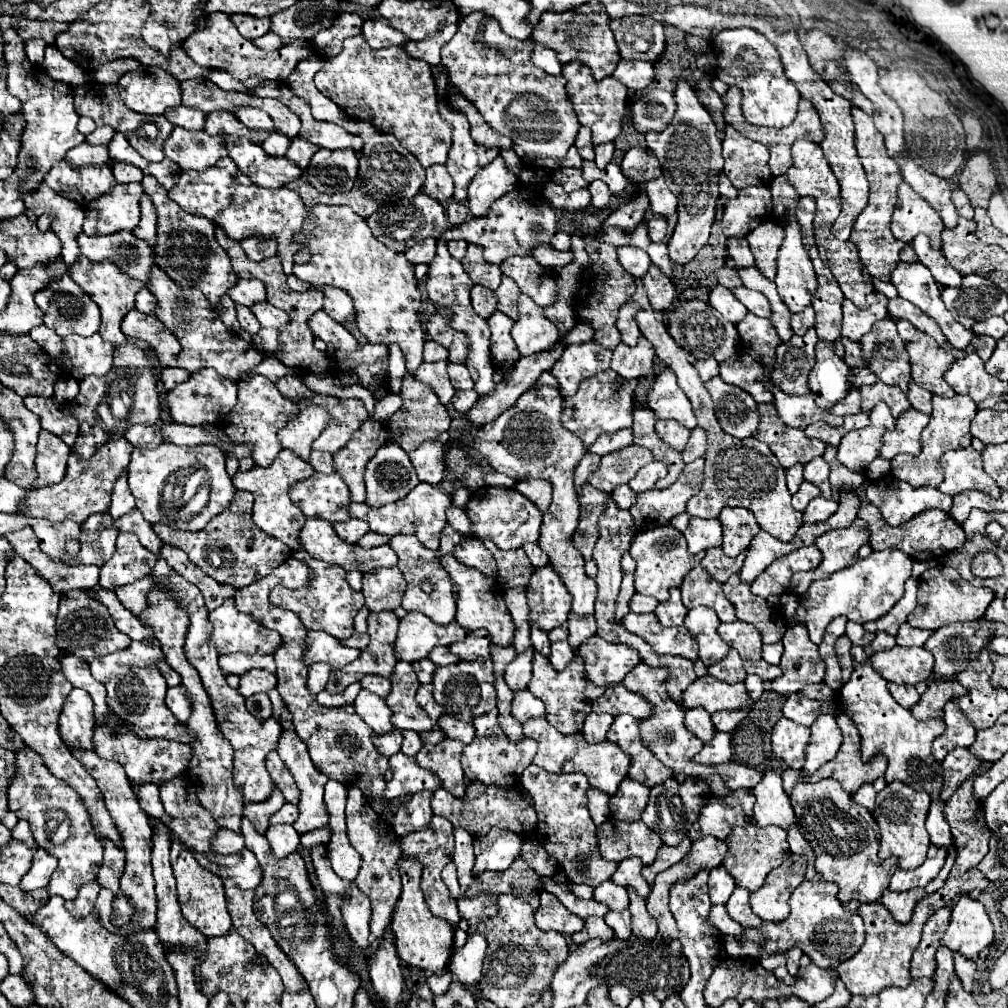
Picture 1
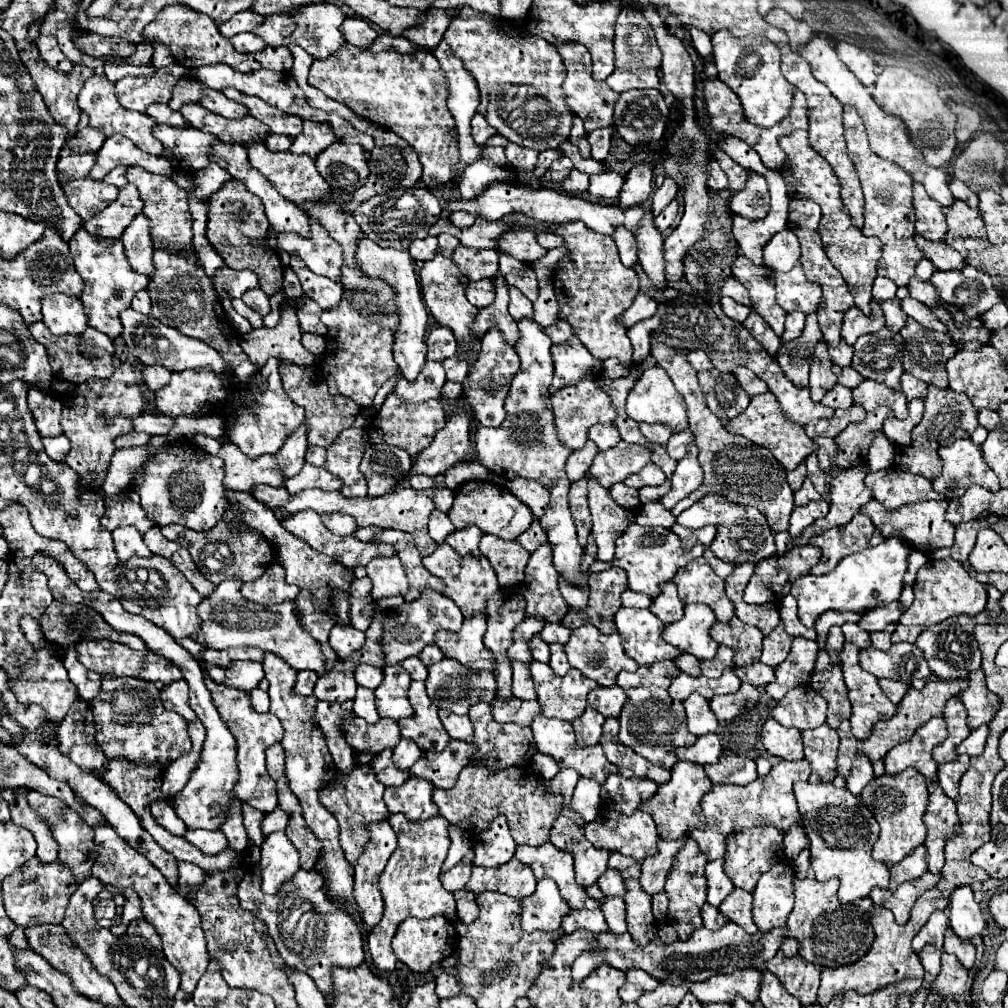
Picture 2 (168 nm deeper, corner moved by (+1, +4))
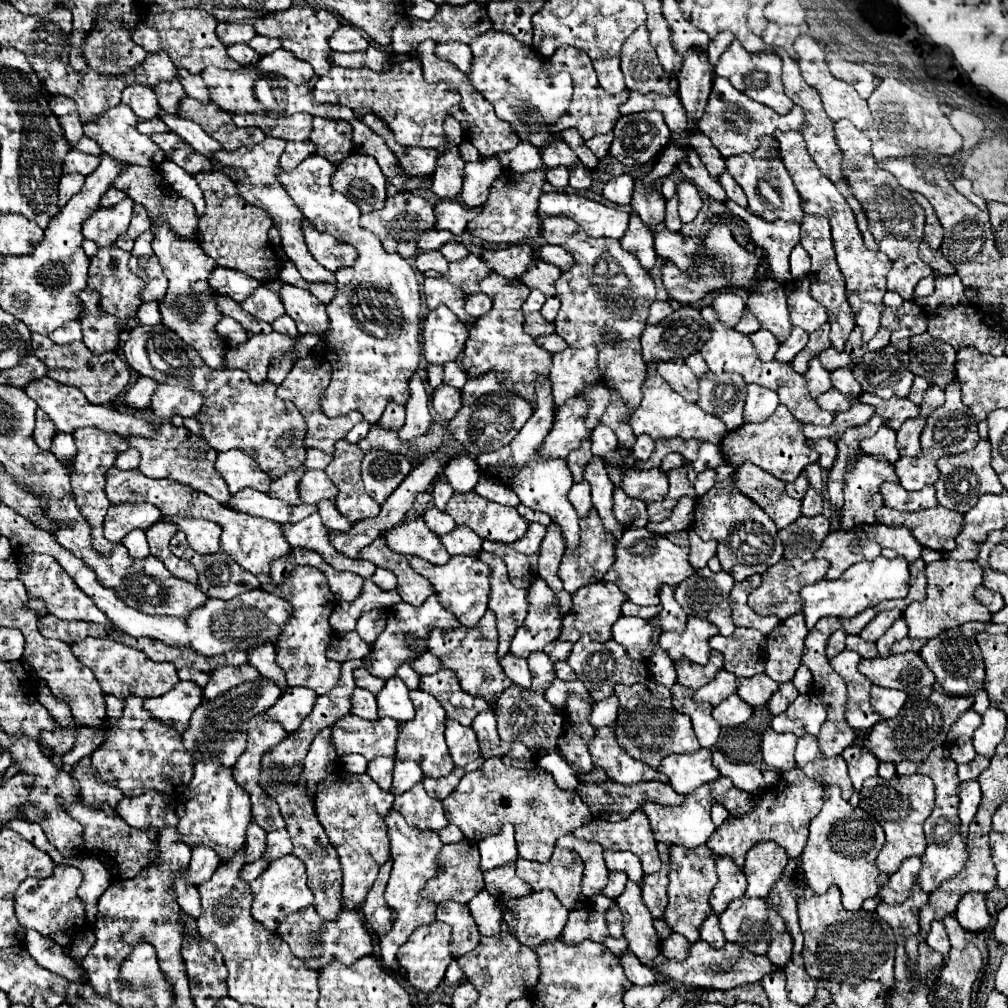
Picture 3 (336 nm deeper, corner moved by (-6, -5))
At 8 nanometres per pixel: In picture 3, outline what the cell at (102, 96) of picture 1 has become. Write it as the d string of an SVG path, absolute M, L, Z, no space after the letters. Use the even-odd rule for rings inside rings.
M118 104L118 106L110 108L108 112L104 112L102 116L98 116L96 120L86 122L84 124L84 134L88 138L96 140L100 144L102 152L108 154L108 156L112 156L112 158L116 158L116 160L124 160L128 164L138 164L138 166L158 168L166 160L166 156L164 156L164 152L148 136L144 136L144 134L138 132L136 124L138 124L136 114L126 104Z

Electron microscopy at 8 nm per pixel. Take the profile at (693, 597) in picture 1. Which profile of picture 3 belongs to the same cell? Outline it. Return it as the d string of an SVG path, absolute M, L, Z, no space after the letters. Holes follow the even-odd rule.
M702 568L684 580L684 584L676 586L674 596L688 616L710 620L718 626L722 636L732 636L736 630L728 604L732 586L734 580L728 572L712 572L710 568Z

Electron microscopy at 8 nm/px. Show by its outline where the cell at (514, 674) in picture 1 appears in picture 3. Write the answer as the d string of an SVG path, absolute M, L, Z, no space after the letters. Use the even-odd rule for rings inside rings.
M538 578L528 588L530 592L530 612L524 626L518 628L512 638L510 652L518 658L528 658L532 652L542 650L548 642L558 638L562 616L556 612L556 598L552 590Z

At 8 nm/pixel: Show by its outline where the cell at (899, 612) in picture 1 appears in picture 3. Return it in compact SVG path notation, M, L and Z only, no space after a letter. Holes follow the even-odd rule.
M894 608L894 610L890 610L890 612L880 612L880 614L860 632L860 636L862 636L866 642L876 642L900 616L902 616L902 612L900 612L898 608Z

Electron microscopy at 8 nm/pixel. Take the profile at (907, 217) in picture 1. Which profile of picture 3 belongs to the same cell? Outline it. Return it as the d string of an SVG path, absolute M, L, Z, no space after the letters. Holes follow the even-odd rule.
M914 194L916 202L924 208L926 212L926 228L924 228L924 240L930 244L932 250L940 250L940 244L942 244L942 224L940 220L936 218L936 212L932 208L932 204L928 202L926 196L922 194Z

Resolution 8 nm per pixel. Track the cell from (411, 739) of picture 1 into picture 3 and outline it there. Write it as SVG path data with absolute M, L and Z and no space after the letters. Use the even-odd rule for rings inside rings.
M398 760L394 766L394 782L392 782L392 794L406 792L416 782L424 778L422 768L416 760Z

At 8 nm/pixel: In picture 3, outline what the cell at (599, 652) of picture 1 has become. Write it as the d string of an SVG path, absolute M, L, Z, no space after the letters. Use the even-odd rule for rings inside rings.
M584 634L584 636L574 644L572 654L568 656L568 664L572 666L572 670L576 672L578 680L588 688L590 696L592 696L596 702L612 696L612 694L614 694L614 686L620 684L620 682L624 682L624 684L636 684L636 682L644 682L644 680L650 678L648 664L630 660L630 656L626 654L626 650L624 650L618 642L614 642L614 640L596 642L596 640L592 640L588 634Z

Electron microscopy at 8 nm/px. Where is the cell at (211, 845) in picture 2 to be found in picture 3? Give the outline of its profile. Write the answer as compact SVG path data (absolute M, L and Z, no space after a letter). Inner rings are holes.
M194 846L192 848L192 860L188 864L188 868L190 868L188 880L192 880L192 884L198 886L204 880L208 880L208 876L212 876L218 866L220 866L220 856L212 848Z

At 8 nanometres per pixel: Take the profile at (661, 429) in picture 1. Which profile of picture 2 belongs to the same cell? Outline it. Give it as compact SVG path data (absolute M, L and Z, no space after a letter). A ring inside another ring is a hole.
M641 423L639 425L641 435L645 435L645 439L649 443L657 443L657 445L667 445L669 437L673 435L665 425L649 425L649 423Z

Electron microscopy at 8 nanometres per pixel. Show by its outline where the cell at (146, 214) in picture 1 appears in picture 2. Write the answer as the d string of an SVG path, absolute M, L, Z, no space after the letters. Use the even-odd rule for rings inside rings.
M139 213L133 219L133 223L125 229L121 241L125 245L125 253L127 253L131 267L137 269L139 273L149 275L149 277L155 275L153 241L149 235L149 219L143 213Z

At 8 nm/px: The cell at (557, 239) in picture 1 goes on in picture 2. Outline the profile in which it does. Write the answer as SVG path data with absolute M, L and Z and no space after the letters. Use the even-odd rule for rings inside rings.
M541 233L537 235L537 241L541 247L545 249L555 249L555 247L563 247L563 239L559 235L553 235L553 233Z

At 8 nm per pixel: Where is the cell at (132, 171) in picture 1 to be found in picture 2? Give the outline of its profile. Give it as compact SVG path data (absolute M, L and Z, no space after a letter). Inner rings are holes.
M119 165L119 167L115 167L113 171L109 171L109 173L105 175L105 179L103 179L103 181L121 189L123 185L127 185L127 179L125 179L125 169L127 169L127 167L121 167L121 165Z

